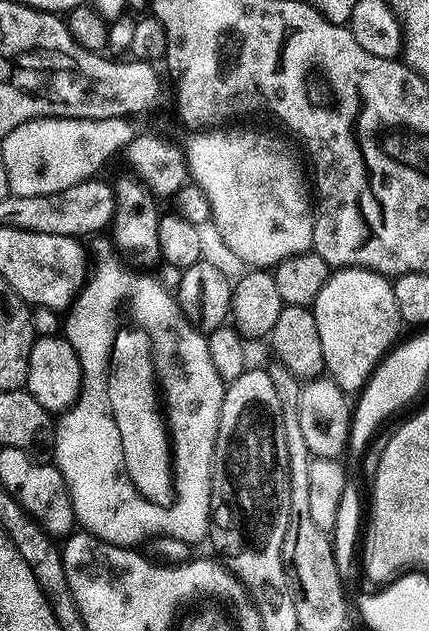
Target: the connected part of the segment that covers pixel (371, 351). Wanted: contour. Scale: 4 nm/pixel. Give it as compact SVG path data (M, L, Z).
M337 269L310 307L318 323L327 376L347 395L359 394L401 336L402 322L392 286L389 278L369 269Z

